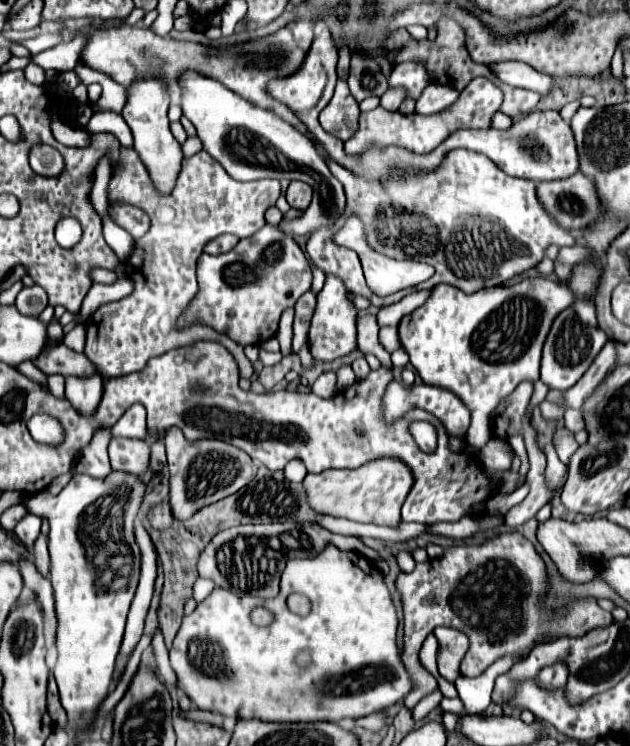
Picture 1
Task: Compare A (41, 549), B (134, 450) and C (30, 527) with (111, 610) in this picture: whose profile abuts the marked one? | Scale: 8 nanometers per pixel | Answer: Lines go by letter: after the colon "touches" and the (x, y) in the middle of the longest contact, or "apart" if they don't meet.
A: touches (49, 557)
B: touches (126, 471)
C: touches (35, 514)

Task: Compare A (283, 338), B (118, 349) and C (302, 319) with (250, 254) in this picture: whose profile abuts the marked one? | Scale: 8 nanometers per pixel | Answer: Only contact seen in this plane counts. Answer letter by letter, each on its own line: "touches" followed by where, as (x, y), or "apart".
A: touches (280, 318)
B: touches (202, 324)
C: touches (300, 297)

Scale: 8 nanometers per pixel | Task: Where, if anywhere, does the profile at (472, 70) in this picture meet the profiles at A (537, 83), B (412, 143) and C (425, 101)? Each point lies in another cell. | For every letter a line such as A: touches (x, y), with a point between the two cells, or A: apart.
A: touches (490, 70)
B: touches (473, 79)
C: touches (447, 85)

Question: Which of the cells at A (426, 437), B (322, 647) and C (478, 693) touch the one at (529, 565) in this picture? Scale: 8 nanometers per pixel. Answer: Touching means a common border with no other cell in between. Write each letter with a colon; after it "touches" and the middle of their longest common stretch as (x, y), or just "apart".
A: apart
B: touches (407, 673)
C: touches (490, 665)

